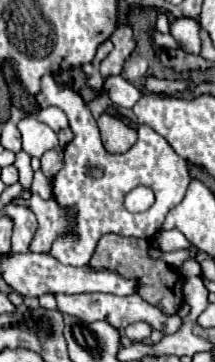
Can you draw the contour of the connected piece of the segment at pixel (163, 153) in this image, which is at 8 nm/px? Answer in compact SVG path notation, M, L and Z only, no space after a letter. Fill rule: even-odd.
M47 74L41 82L41 92L37 94L37 102L41 108L57 106L67 118L75 138L65 146L65 166L53 178L53 196L61 206L71 206L77 210L75 234L61 236L51 248L51 256L63 264L85 266L89 264L97 240L105 232L121 234L121 236L137 236L137 238L153 238L167 216L167 212L177 206L191 182L187 162L175 154L175 150L149 126L139 128L139 140L135 146L123 154L111 154L103 148L101 134L95 118L91 116L87 104L81 100L71 86L61 86L55 82L51 74ZM147 186L155 192L155 204L147 212L131 214L125 210L125 196L137 188Z

